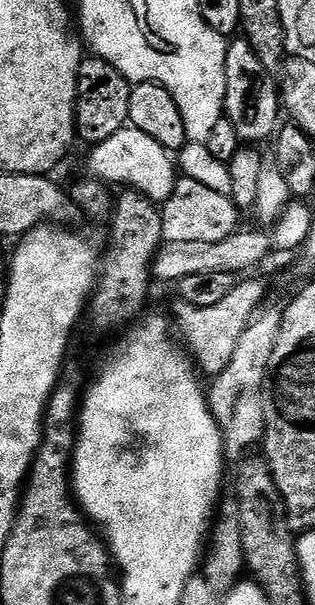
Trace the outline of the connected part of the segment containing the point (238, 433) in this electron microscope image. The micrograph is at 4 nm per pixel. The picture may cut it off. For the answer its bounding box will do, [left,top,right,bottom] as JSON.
[208,305,283,460]

